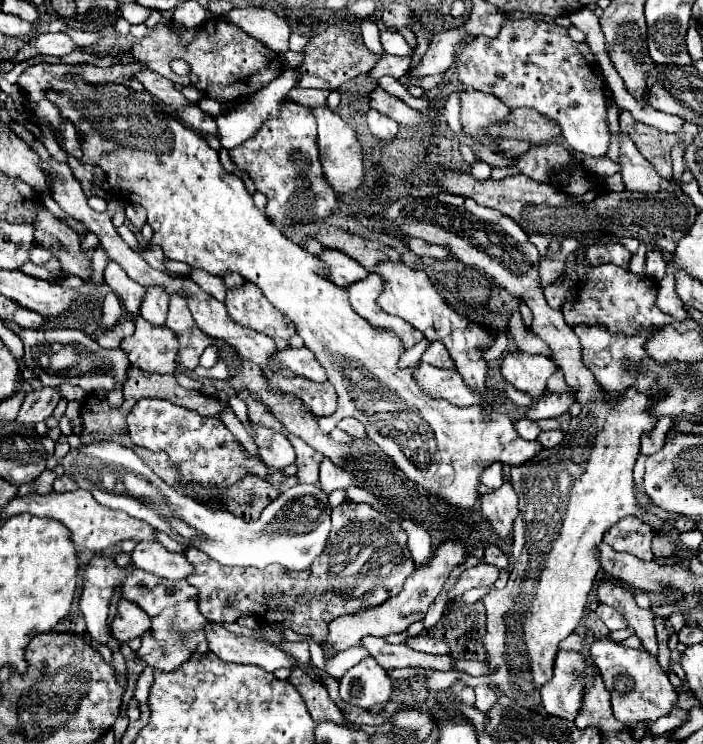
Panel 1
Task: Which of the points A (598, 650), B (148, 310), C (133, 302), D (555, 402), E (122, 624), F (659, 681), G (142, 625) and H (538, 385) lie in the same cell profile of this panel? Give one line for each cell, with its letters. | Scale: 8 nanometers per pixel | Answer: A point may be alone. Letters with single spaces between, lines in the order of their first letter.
A F
B
C
D
E G
H

